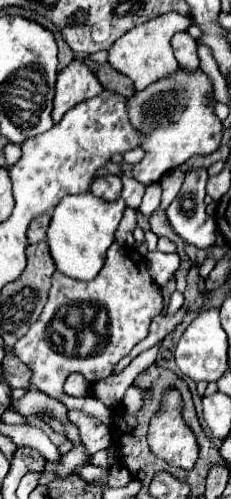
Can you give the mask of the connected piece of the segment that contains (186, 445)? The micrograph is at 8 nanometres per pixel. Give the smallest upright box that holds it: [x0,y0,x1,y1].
[147,390,199,472]

